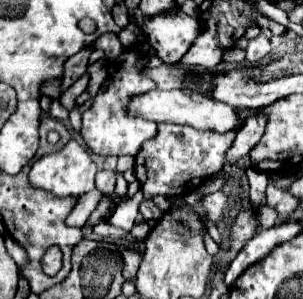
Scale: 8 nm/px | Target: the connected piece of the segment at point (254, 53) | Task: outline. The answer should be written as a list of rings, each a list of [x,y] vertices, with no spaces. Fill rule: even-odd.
[[[258,35],[256,39],[248,41],[246,47],[246,61],[248,63],[256,63],[260,59],[264,59],[270,53],[270,39],[266,35]]]

